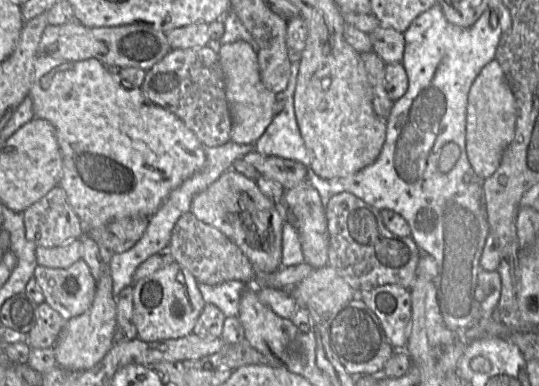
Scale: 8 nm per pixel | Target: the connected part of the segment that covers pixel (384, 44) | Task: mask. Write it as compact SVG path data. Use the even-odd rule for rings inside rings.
M378 26L369 33L374 51L386 64L400 63L403 60L404 34L393 28Z

